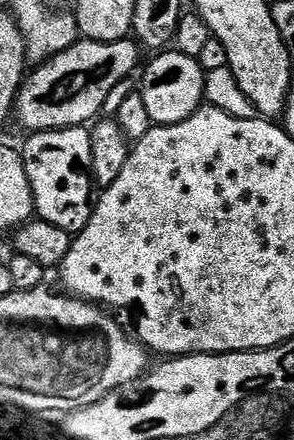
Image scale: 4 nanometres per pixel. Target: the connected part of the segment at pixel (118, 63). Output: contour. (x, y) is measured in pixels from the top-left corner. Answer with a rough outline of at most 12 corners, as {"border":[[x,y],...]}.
{"border":[[73,42],[25,75],[26,132],[93,123],[139,43]]}

